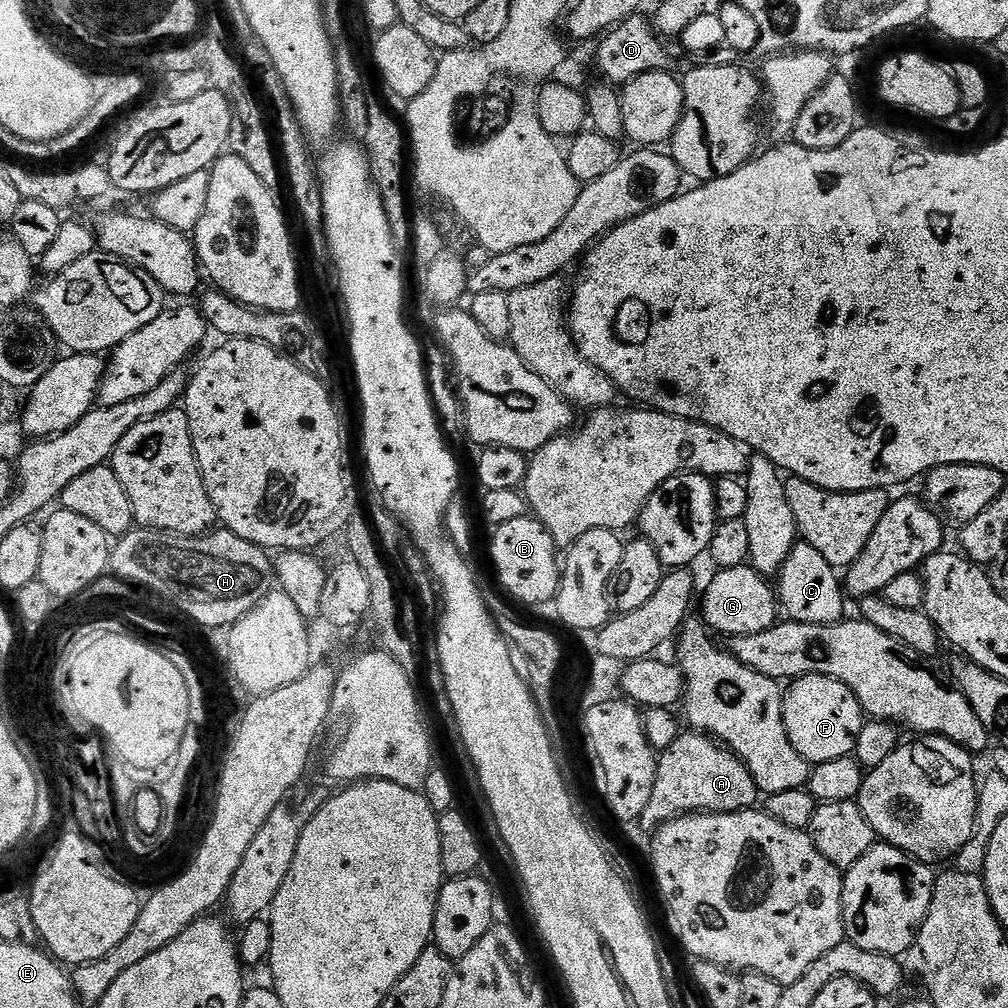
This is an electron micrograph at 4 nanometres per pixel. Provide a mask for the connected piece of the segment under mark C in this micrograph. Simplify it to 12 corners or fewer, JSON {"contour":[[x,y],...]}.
{"contour":[[797,542],[778,573],[788,620],[837,624],[837,569]]}

